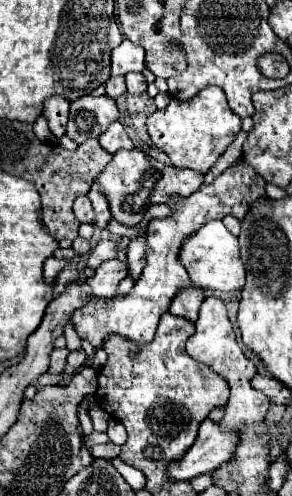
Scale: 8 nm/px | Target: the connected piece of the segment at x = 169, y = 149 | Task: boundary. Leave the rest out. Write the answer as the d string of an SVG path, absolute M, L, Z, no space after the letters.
M216 86L204 88L192 100L170 100L170 104L156 110L146 124L152 142L168 154L174 166L192 168L200 174L206 174L214 166L218 156L232 144L234 136L242 128L240 116L230 110L224 92Z

